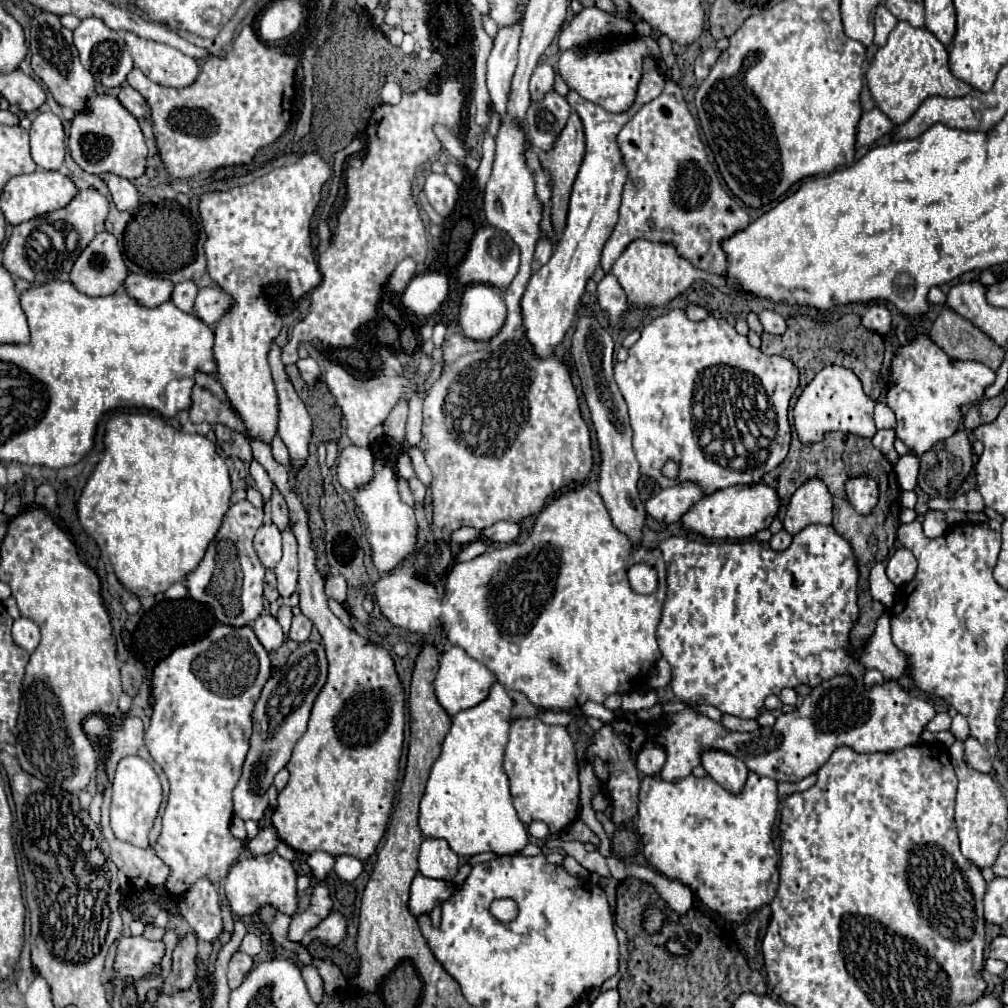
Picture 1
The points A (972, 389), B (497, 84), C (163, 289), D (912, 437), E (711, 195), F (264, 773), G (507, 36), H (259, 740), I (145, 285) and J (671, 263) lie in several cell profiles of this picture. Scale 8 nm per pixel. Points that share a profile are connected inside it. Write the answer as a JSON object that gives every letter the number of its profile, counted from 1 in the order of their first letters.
{"A":1,"B":2,"C":3,"D":1,"E":4,"F":5,"G":2,"H":5,"I":3,"J":6}

